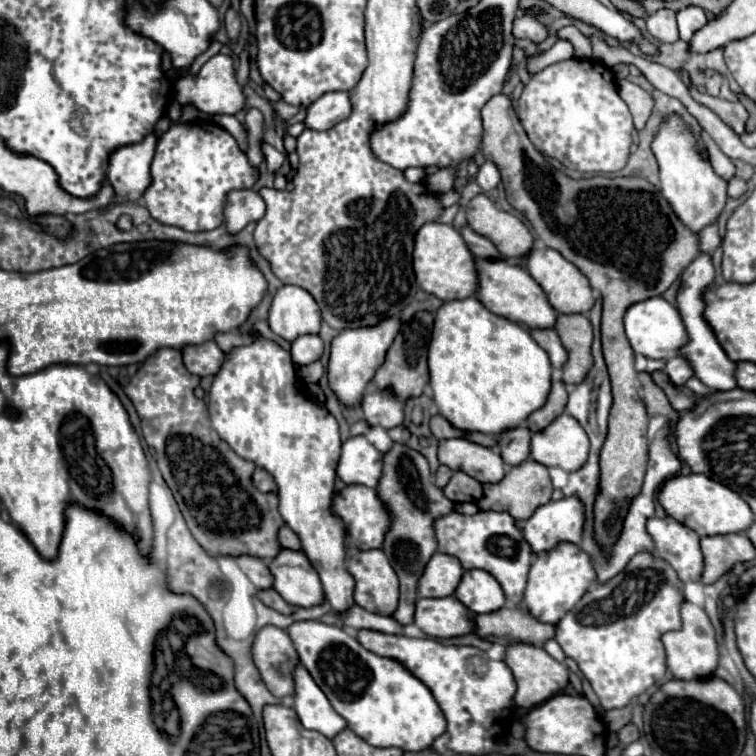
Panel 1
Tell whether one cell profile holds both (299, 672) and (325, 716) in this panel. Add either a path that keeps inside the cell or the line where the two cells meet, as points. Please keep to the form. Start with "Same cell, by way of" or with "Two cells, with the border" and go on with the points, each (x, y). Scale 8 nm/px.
Same cell, by way of (325, 712)

